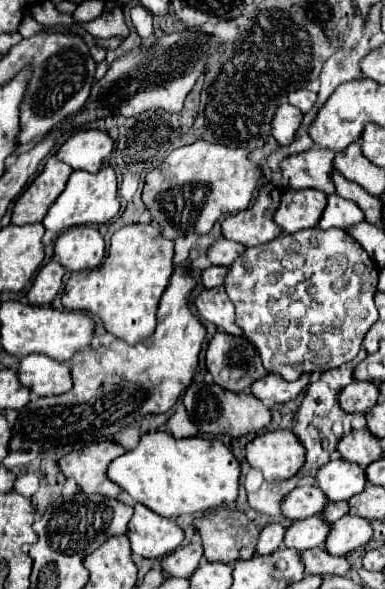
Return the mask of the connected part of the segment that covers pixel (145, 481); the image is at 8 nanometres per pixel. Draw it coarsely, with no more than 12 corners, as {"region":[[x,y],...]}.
{"region":[[144,434],[106,476],[164,518],[232,504],[216,438]]}

